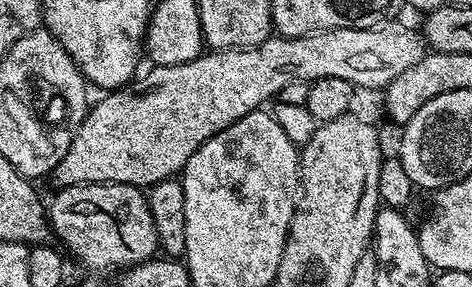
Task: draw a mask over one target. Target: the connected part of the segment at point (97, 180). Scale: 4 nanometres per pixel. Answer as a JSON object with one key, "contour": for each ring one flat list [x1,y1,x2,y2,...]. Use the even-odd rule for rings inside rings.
{"contour":[[394,19,391,21,383,21,380,25,372,25,371,27,359,27,358,29,332,29,331,31,323,31,322,33,312,33,311,35,307,35,306,37,282,37,280,35,270,36,268,41,263,42,261,45,256,45,255,47,251,47,250,49,222,49,220,51,205,51,202,52,201,56,196,57,195,59,191,59,187,63,179,63,178,65,153,65,150,68,150,73,142,72,140,76,136,79,129,82,128,85,123,85,119,89,114,89,112,91,106,92,104,94,105,97,102,101,94,100,92,102,91,108,88,113,85,114,85,118,83,119,83,123,79,127,79,131,75,131,75,139,71,143,71,147,67,151,67,155,63,155,63,159,59,159,59,163,52,171,51,181,54,181,54,186,64,187,66,185,136,185,138,187,148,187,154,185,155,183,159,183,160,181,167,181,173,178,176,178,178,174,180,174,181,170,185,168,185,164,187,163,187,159,191,159,191,155,195,155,195,151,199,151,199,147,203,143,207,143,207,139,211,139,216,133,219,131,223,131,227,127,231,127,231,123,235,123,239,119,243,119,243,115,247,115,248,113,256,113,258,110,262,108,261,105,264,101,272,102,274,98,280,94,280,91,283,87,287,87,287,83,291,83,291,79,303,79,304,81,318,81,319,79,347,79,347,83,351,83,358,90,361,89,377,89,377,91,384,90,386,85,391,84,392,81,395,80,399,75,403,75,403,71,407,71,407,67,415,67,415,63,419,63,419,59,423,59,427,52,427,46,425,43,425,38,422,36,420,32,417,33,412,29,409,25,404,25,401,22,401,19]]}

